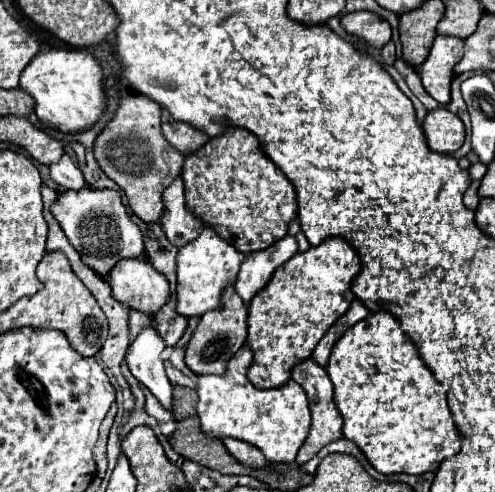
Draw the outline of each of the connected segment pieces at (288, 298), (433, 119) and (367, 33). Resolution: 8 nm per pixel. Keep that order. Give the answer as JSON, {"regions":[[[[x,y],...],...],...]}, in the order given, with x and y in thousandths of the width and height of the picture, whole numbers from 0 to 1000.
{"regions":[[[[659,484],[651,496],[622,504],[618,512],[598,512],[574,541],[566,541],[545,573],[509,606],[501,622],[501,695],[513,732],[501,748],[501,772],[517,789],[562,789],[582,776],[586,752],[630,724],[630,711],[659,679],[659,671],[703,630],[715,610],[707,593],[711,565],[727,553],[727,524],[715,504],[691,484]]],[[[897,220],[869,224],[861,232],[857,248],[853,248],[853,260],[857,260],[857,272],[861,272],[865,297],[877,309],[913,313],[937,289],[937,252],[933,252],[933,244],[921,232],[897,224]]],[[[707,24],[691,33],[691,53],[703,69],[735,81],[752,98],[772,98],[788,85],[788,49],[756,24]]]]}

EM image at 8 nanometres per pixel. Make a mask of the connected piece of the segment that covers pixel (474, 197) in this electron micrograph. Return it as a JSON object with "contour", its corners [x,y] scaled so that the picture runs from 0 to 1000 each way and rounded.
{"contour":[[[954,370],[945,378],[941,394],[937,394],[937,419],[949,423],[949,427],[962,427],[962,419],[966,419],[966,394],[962,394],[962,386],[966,386],[966,370]]]}

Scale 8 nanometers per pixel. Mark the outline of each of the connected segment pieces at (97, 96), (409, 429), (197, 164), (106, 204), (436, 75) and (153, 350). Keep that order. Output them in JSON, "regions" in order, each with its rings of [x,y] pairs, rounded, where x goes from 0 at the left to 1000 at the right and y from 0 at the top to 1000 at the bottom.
{"regions":[[[[81,102],[44,142],[40,179],[65,195],[77,244],[121,268],[174,264],[210,228],[206,138],[186,110],[166,102]]],[[[756,634],[756,638],[743,638],[731,654],[715,659],[707,671],[695,675],[695,683],[675,699],[671,707],[671,720],[663,728],[663,740],[659,740],[659,756],[675,780],[675,817],[691,841],[691,854],[695,854],[695,866],[691,866],[691,878],[703,894],[711,894],[731,919],[735,927],[743,931],[743,939],[768,959],[768,963],[857,963],[857,959],[877,959],[885,955],[885,947],[893,943],[893,935],[905,935],[913,927],[921,927],[929,919],[929,886],[921,878],[921,866],[913,858],[913,841],[909,841],[909,829],[905,829],[905,805],[893,789],[893,780],[877,768],[877,760],[861,748],[861,740],[853,736],[836,695],[828,691],[824,679],[812,675],[808,667],[808,654],[788,638],[788,634]]],[[[453,252],[453,272],[424,280],[404,305],[376,313],[364,358],[372,366],[376,423],[412,455],[428,459],[448,488],[465,492],[489,516],[533,508],[558,488],[574,484],[582,451],[602,431],[598,390],[586,366],[562,346],[562,337],[545,321],[533,317],[513,272],[505,272],[493,260],[477,260],[469,252]]],[[[166,382],[158,390],[133,386],[105,415],[105,435],[129,467],[137,492],[166,520],[166,533],[206,565],[218,565],[238,528],[287,524],[291,484],[283,463],[263,447],[234,386]]],[[[881,73],[861,126],[844,138],[853,175],[893,215],[909,207],[909,167],[917,130],[937,110],[937,81],[917,73]]],[[[291,663],[255,711],[255,740],[267,764],[283,780],[291,780],[335,833],[343,833],[347,780],[331,756],[331,736],[323,728],[331,707],[335,699],[319,683],[319,675],[307,663]]]]}

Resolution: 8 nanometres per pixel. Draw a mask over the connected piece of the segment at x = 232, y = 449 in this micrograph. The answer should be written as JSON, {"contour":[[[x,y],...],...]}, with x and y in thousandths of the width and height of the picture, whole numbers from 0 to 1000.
{"contour":[[[448,890],[448,898],[453,898],[457,915],[461,915],[481,939],[489,939],[493,947],[505,947],[505,951],[521,955],[521,951],[529,951],[529,947],[541,943],[537,931],[533,931],[533,923],[529,923],[521,911],[513,911],[509,902],[497,902],[497,898],[473,894],[473,890]]]}

